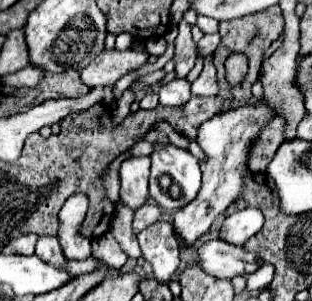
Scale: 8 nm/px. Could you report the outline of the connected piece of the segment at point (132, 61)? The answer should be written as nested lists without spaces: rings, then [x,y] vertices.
[[[103,50],[87,68],[79,72],[81,82],[89,88],[113,86],[121,76],[141,68],[149,54],[145,50]]]

